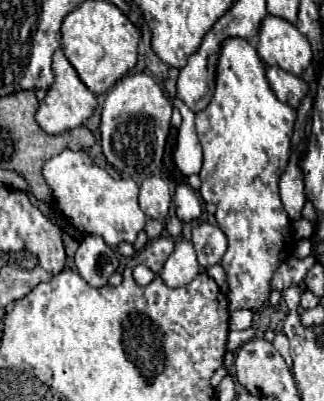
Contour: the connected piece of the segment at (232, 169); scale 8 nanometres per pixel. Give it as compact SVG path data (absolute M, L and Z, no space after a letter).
M226 39L222 45L216 91L210 105L196 113L196 131L204 149L204 165L200 171L202 187L200 195L204 201L216 203L216 219L220 229L228 237L228 251L222 257L222 267L230 283L230 309L258 309L270 295L270 279L284 259L294 255L294 233L288 213L282 207L278 195L278 181L284 173L292 153L292 131L296 111L286 103L278 101L266 79L266 65L258 57L256 49L244 39Z

